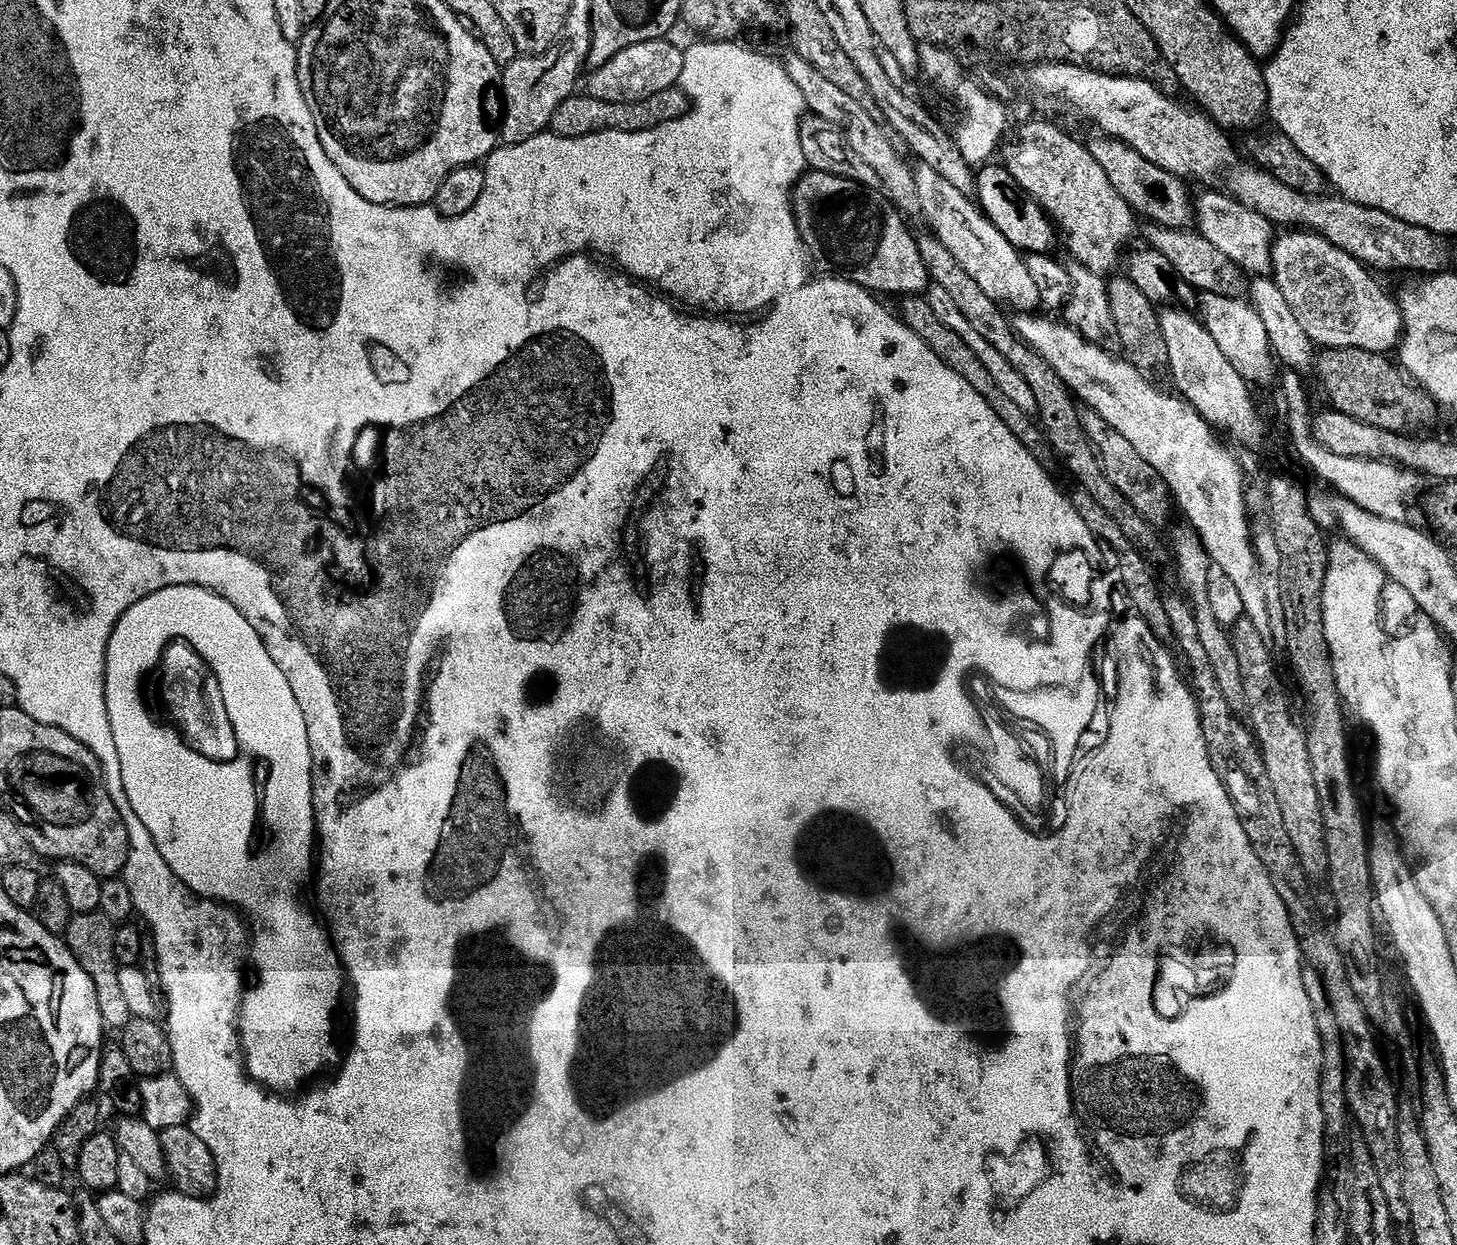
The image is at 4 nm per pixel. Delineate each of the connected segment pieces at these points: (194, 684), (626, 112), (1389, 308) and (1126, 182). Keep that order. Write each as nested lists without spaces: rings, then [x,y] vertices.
[[[175,641],[171,652],[168,668],[178,682],[167,692],[166,704],[171,716],[177,721],[174,721],[177,729],[185,739],[185,743],[196,753],[210,758],[211,761],[218,758],[218,761],[226,762],[226,758],[232,758],[236,754],[236,744],[230,724],[224,724],[227,722],[226,706],[223,703],[224,696],[218,680],[212,675],[211,668],[205,661],[195,652],[192,653],[185,642]]]
[[[669,90],[633,104],[615,104],[609,100],[600,100],[591,94],[576,94],[561,105],[552,119],[551,127],[557,128],[560,131],[559,135],[564,138],[595,136],[609,130],[646,132],[659,128],[662,124],[669,124],[671,120],[680,119],[685,108],[684,100],[678,93],[679,91]]]
[[[1288,230],[1272,246],[1271,271],[1276,271],[1274,281],[1281,288],[1285,300],[1293,308],[1293,314],[1302,318],[1309,330],[1308,339],[1317,345],[1325,344],[1325,349],[1357,348],[1362,351],[1391,353],[1391,348],[1399,349],[1406,329],[1406,316],[1400,313],[1392,296],[1375,280],[1373,273],[1365,265],[1337,244],[1331,244],[1319,232],[1311,230]]]
[[[1100,139],[1104,140],[1091,145],[1096,161],[1108,171],[1108,177],[1116,192],[1131,208],[1137,213],[1145,212],[1150,219],[1161,220],[1164,224],[1180,224],[1187,218],[1188,208],[1180,204],[1181,181],[1177,177],[1147,160],[1141,152],[1136,151],[1131,144],[1126,144],[1123,140]]]

